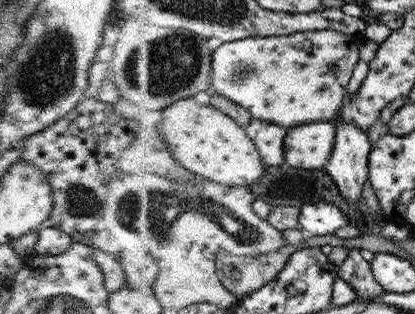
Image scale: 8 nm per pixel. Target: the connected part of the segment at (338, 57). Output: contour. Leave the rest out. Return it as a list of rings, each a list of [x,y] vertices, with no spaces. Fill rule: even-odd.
[[[335,29],[298,32],[289,36],[251,37],[224,43],[214,51],[212,90],[247,107],[253,118],[293,129],[311,123],[333,122],[350,94],[361,46],[367,33],[347,34]]]

